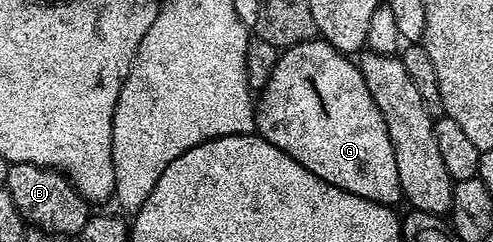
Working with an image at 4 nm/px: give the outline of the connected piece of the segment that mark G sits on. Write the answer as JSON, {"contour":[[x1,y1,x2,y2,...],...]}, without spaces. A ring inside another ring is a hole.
{"contour":[[319,38,283,49,274,66,274,74,270,74,270,82,259,93,254,107,256,132,262,139,290,154,290,158,306,166,310,174,318,174,322,182,330,182,330,186,338,186,375,204,396,206,396,203,401,203,394,146,390,142,386,122,382,122,382,113,378,106,374,106,370,90,366,90,366,78,362,78,359,63,355,59]]}

